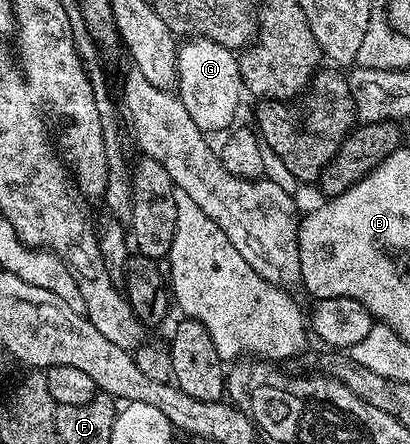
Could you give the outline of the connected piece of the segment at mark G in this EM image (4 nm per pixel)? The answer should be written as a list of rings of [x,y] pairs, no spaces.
[[[189,38],[178,48],[177,73],[179,99],[197,127],[207,133],[229,130],[234,125],[242,94],[242,74],[235,52],[208,38]]]

